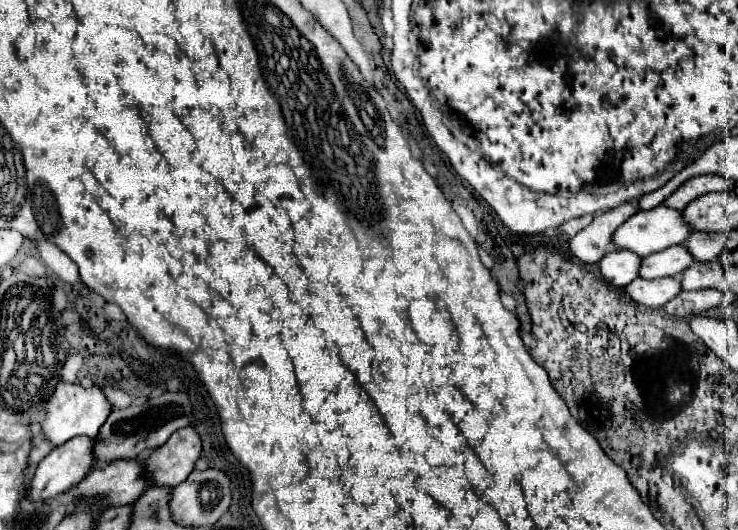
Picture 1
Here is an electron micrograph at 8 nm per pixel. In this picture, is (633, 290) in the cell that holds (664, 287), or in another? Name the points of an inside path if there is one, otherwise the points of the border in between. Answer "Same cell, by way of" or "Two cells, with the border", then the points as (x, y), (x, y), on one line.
Same cell, by way of (638, 295)

